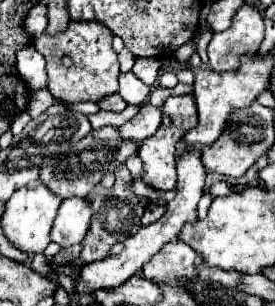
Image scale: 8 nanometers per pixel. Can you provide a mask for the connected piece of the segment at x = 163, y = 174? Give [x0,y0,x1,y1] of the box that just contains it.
[140,95,198,191]

